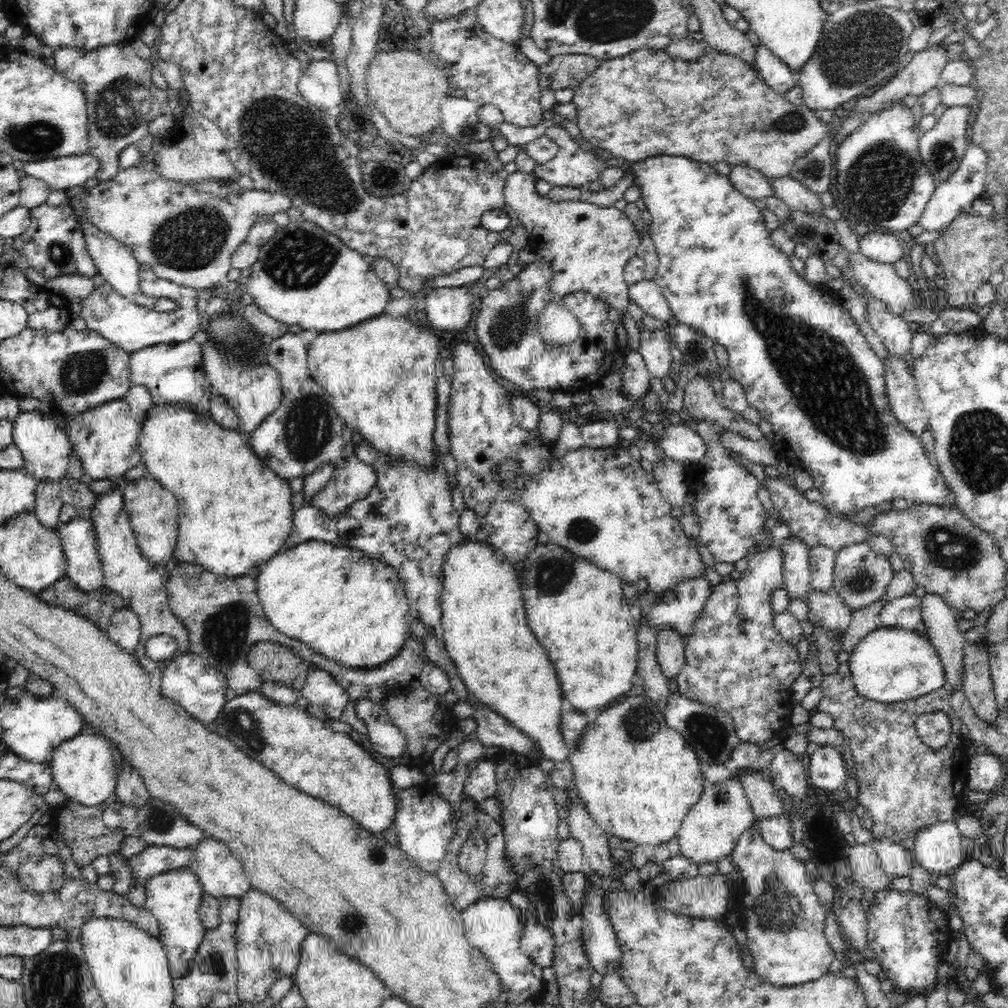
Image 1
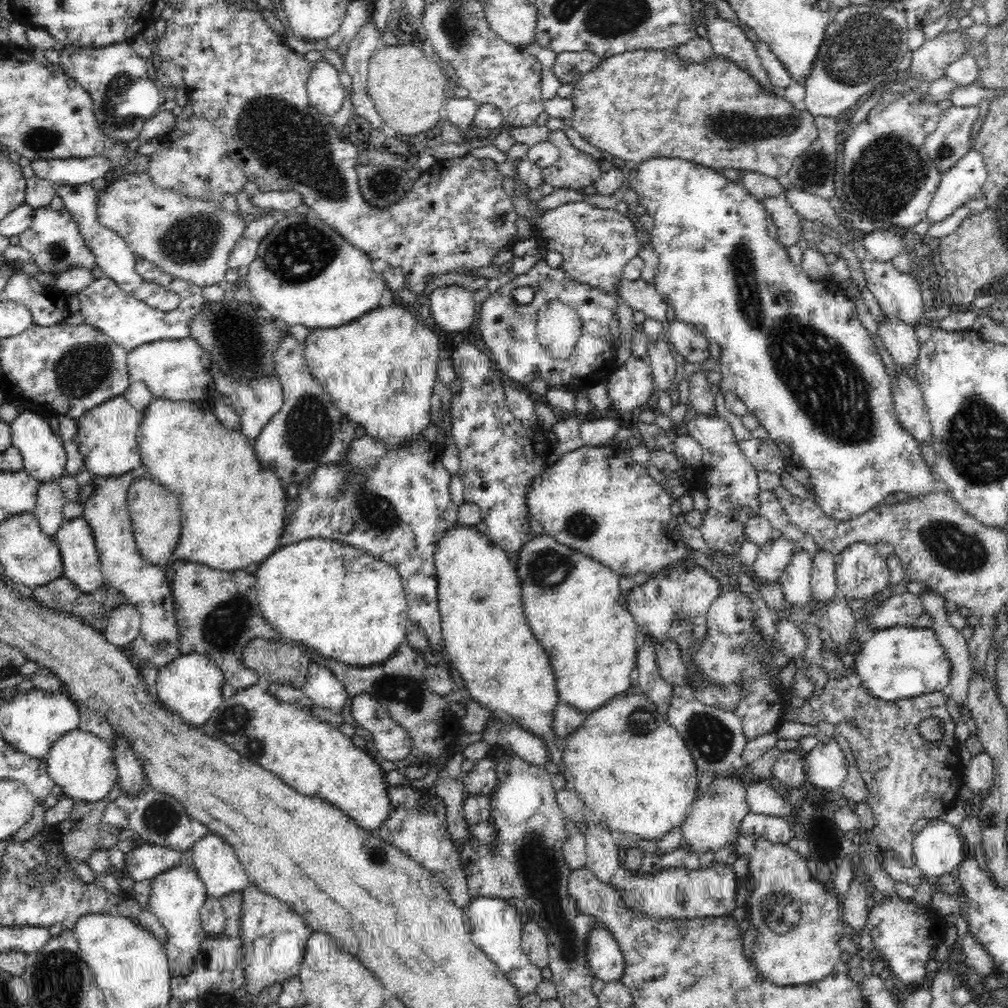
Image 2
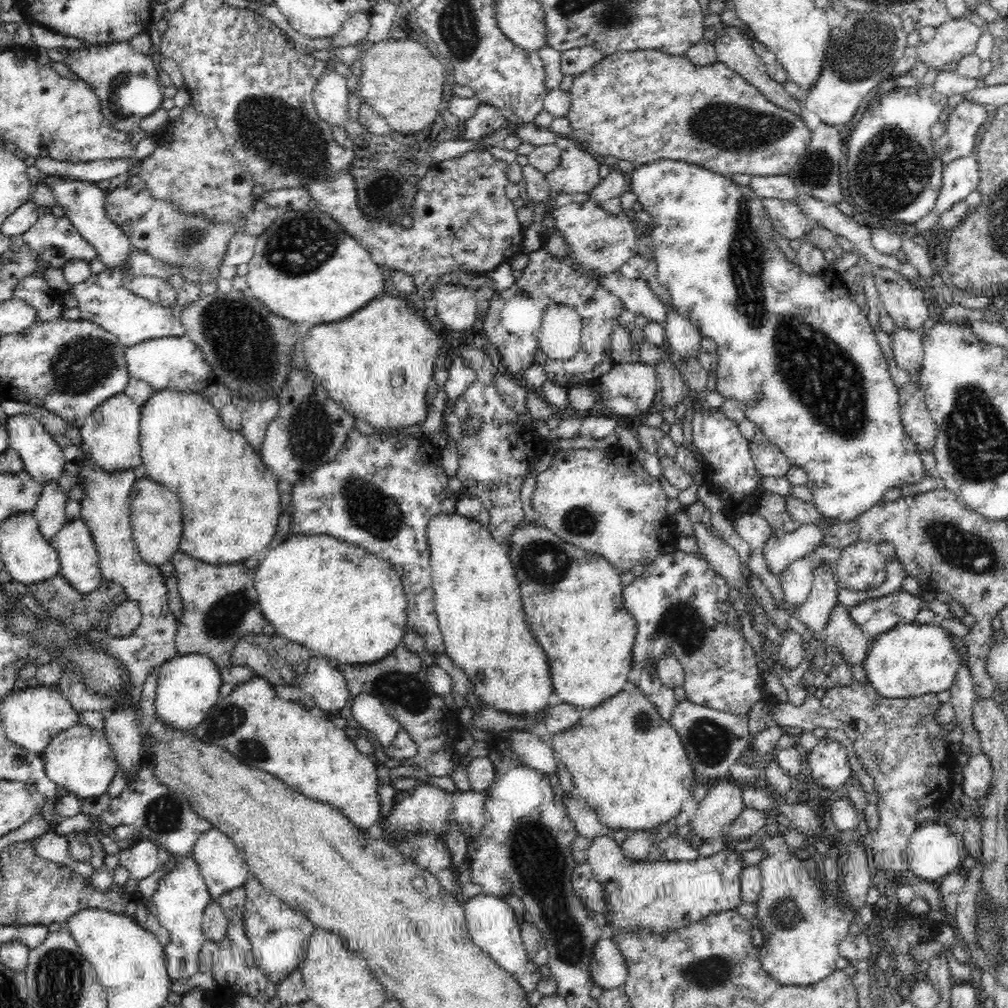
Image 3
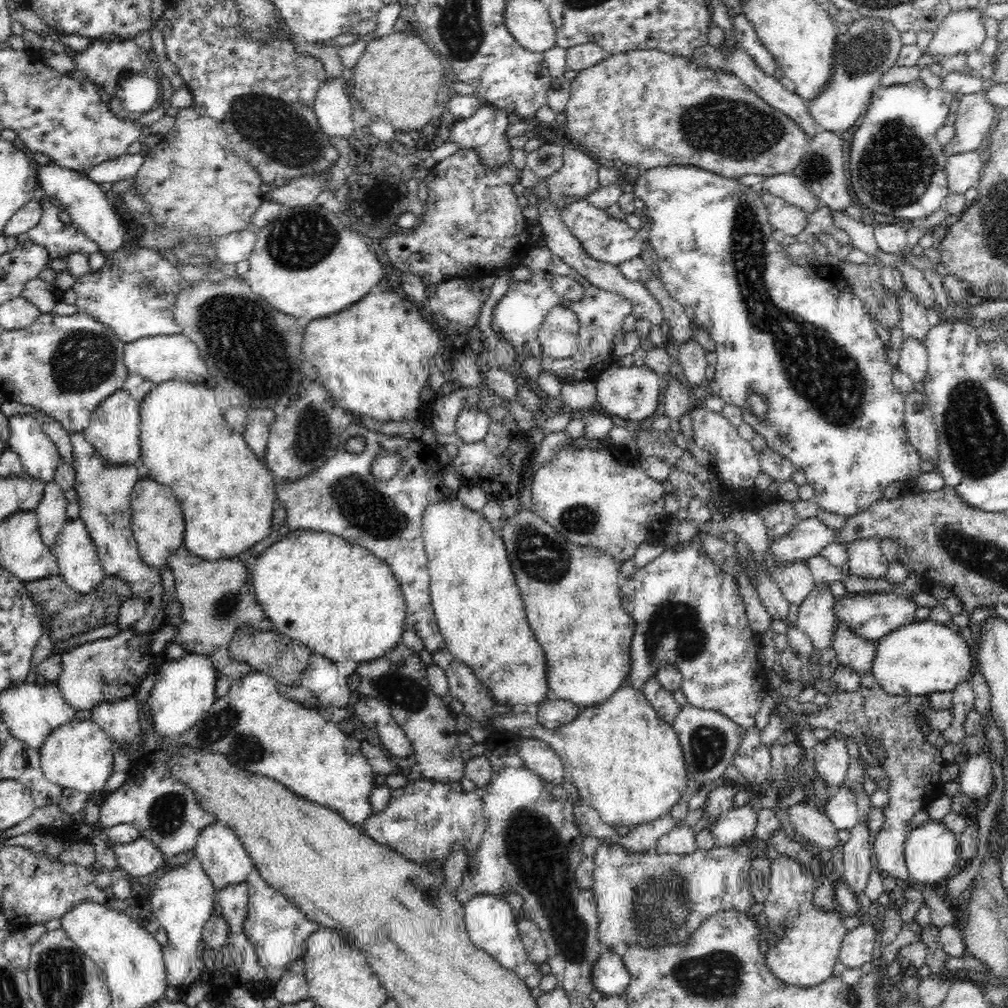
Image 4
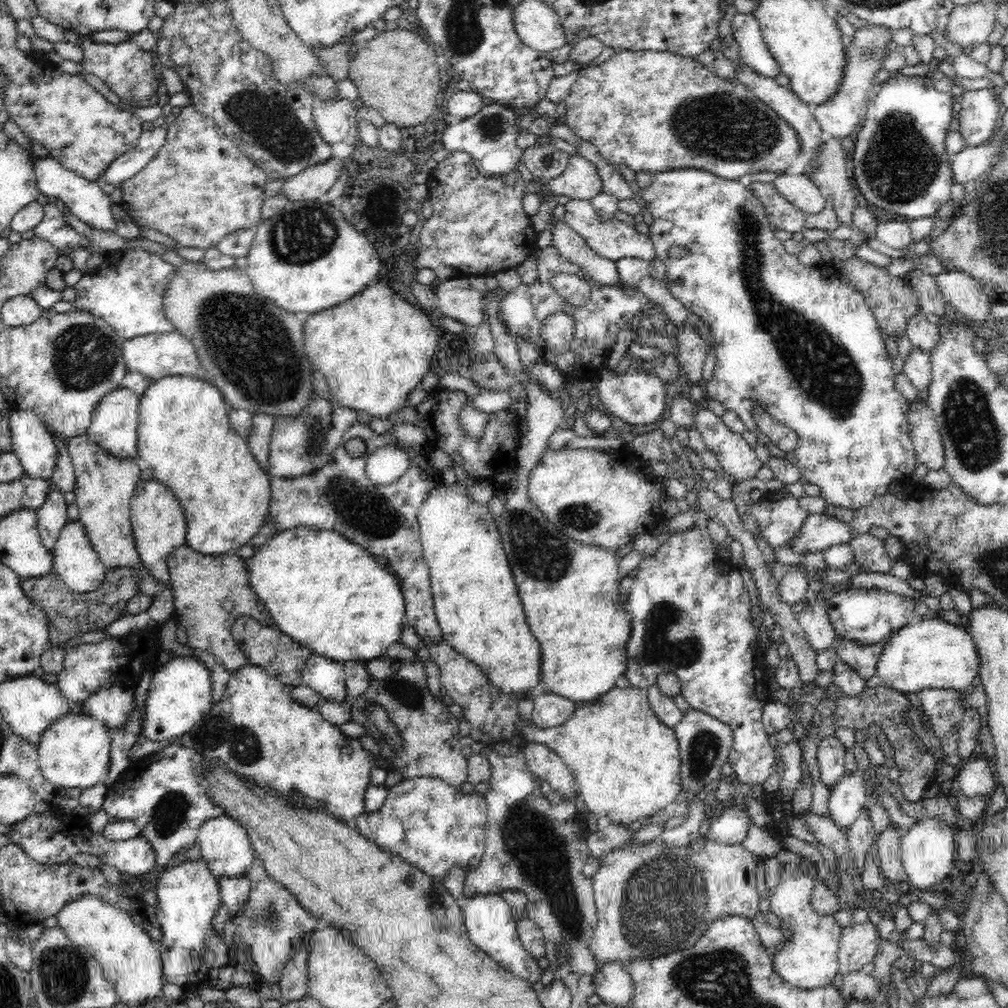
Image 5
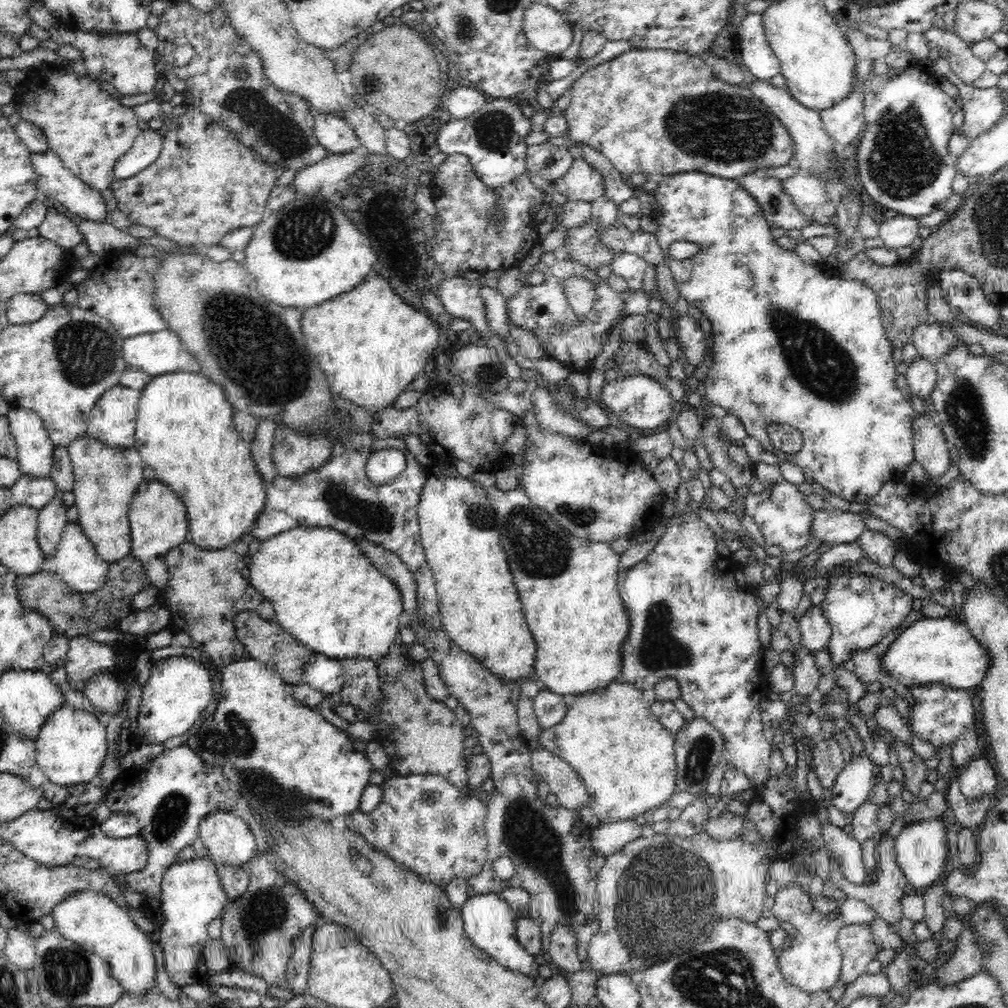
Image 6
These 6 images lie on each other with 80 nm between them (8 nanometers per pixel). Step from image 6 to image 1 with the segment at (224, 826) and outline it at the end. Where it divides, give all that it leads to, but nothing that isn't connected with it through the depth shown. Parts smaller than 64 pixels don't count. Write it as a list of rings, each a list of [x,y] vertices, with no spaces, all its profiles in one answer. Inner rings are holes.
[[[205,837],[195,847],[195,863],[190,866],[202,883],[202,890],[216,898],[241,896],[251,889],[242,863],[222,841]]]

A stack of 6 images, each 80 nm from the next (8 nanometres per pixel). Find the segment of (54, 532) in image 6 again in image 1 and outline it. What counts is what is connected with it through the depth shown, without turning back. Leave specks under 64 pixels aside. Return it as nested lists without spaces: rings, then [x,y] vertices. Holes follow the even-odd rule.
[[[52,480],[37,482],[33,513],[42,526],[56,529],[60,525],[60,512],[64,504],[59,482]]]

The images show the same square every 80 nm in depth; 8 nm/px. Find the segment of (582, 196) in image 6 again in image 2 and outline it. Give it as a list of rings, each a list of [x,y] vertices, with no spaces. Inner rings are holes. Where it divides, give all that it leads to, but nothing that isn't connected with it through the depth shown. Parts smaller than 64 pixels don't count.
[[[560,130],[550,131],[548,140],[559,148],[559,158],[548,168],[542,168],[546,184],[568,190],[582,190],[592,186],[603,173],[600,160],[574,147],[566,133]]]

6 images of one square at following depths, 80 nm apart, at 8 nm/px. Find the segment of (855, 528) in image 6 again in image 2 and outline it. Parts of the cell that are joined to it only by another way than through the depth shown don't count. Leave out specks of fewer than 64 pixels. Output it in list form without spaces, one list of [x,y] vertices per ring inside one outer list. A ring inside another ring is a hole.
[[[780,535],[776,540],[769,539],[759,548],[756,560],[752,564],[755,572],[753,580],[756,580],[758,586],[762,582],[778,584],[780,575],[792,560],[794,552],[801,549],[796,541],[789,541],[784,535]]]

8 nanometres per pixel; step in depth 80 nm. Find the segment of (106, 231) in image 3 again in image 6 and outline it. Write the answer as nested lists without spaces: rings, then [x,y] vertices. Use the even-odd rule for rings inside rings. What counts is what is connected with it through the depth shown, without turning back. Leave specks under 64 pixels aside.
[[[44,147],[40,153],[31,152],[31,161],[35,172],[35,185],[42,197],[56,201],[67,213],[98,222],[106,222],[106,203],[100,195],[101,192],[92,190],[81,178],[78,178],[62,163],[62,159],[52,149]]]

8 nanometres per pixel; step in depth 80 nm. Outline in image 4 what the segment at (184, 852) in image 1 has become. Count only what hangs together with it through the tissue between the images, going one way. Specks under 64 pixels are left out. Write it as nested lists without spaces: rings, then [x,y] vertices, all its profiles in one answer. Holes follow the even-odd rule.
[[[138,837],[129,844],[112,843],[109,849],[116,855],[118,868],[134,878],[156,871],[164,862],[160,850],[144,837]]]

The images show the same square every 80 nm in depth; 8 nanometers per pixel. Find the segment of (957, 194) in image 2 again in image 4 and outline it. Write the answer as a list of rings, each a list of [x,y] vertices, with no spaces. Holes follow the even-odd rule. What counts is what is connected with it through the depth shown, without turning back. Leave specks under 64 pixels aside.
[[[975,150],[966,154],[947,154],[948,196],[963,194],[979,182],[985,153]]]

